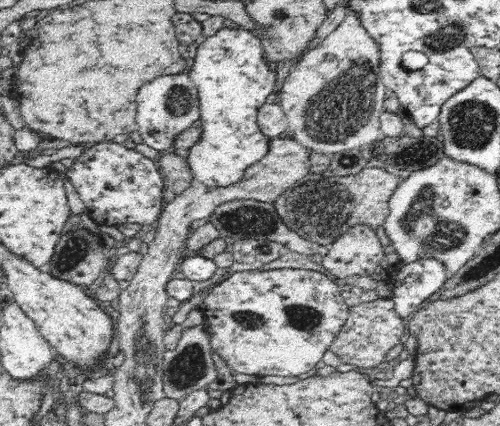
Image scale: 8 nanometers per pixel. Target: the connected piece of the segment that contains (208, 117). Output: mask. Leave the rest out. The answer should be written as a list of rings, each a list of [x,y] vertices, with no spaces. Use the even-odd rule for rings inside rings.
[[[224,26],[214,35],[208,36],[193,53],[194,64],[188,74],[197,87],[199,119],[203,132],[200,139],[188,149],[187,165],[191,177],[200,180],[202,184],[211,188],[229,186],[239,182],[246,169],[261,161],[269,152],[271,138],[260,131],[257,113],[258,109],[266,103],[266,97],[273,93],[275,73],[270,70],[270,65],[266,62],[267,58],[260,38],[253,32],[241,28],[230,29]]]

